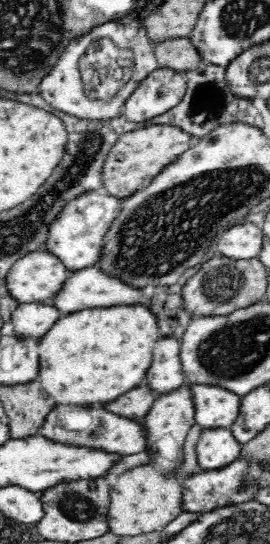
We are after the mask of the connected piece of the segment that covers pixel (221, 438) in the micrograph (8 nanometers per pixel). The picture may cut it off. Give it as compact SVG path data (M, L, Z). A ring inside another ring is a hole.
M230 428L203 429L196 453L201 471L217 470L240 456L243 447Z

